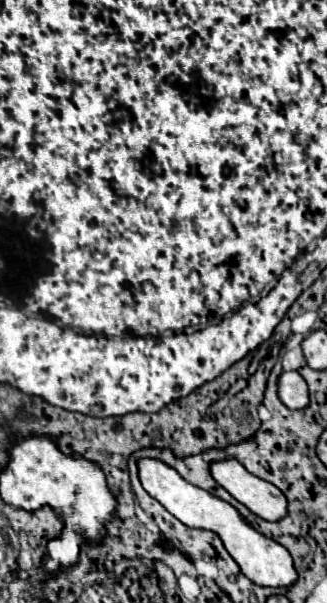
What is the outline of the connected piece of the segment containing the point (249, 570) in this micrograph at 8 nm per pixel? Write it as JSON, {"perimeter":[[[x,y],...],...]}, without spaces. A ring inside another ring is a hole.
{"perimeter":[[[155,459],[139,461],[139,479],[141,479],[145,491],[153,499],[157,499],[181,523],[185,523],[189,527],[219,533],[229,555],[237,561],[243,575],[247,575],[255,585],[261,585],[261,587],[291,587],[291,585],[295,585],[297,571],[293,567],[293,559],[291,559],[289,551],[283,545],[279,545],[277,541],[271,541],[271,539],[263,537],[259,531],[251,529],[251,525],[245,523],[245,519],[237,513],[235,507],[231,507],[229,503],[217,499],[215,495],[187,483],[183,477],[179,477],[179,473],[175,473],[175,469],[163,465],[161,461],[155,461]]]}

